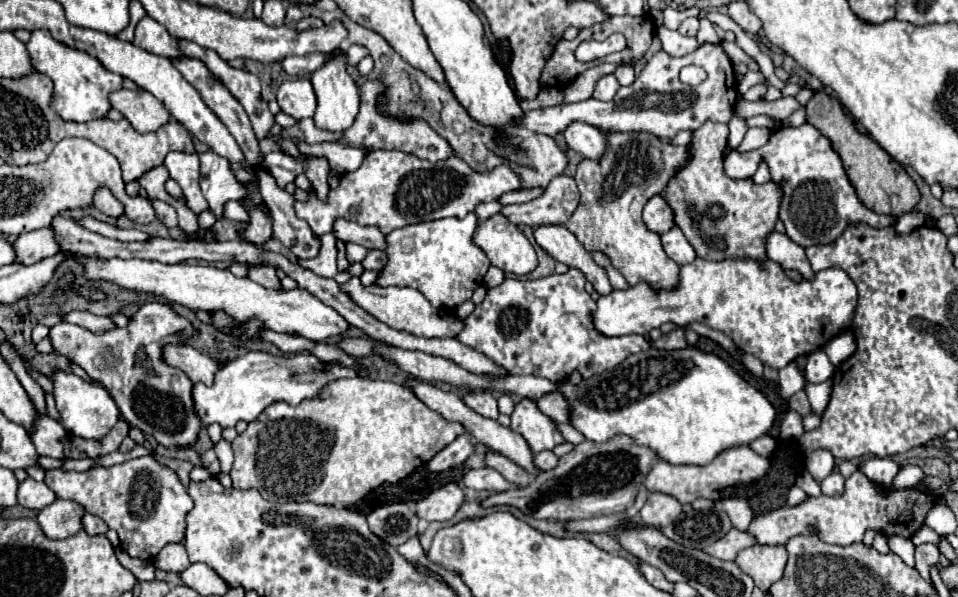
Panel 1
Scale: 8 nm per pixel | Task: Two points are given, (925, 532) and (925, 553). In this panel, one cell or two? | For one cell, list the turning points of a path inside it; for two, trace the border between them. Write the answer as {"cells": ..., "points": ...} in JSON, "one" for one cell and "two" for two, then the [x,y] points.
{"cells":"two","points":[[915,547],[920,546],[920,544],[926,544],[926,542],[932,542],[933,544],[936,544],[938,546]]}

